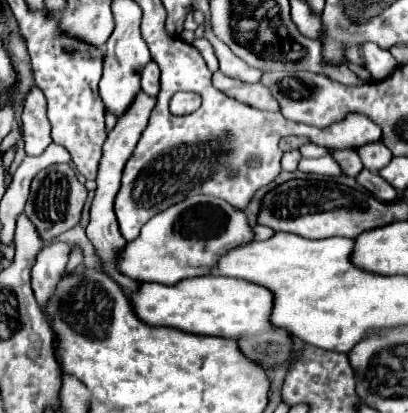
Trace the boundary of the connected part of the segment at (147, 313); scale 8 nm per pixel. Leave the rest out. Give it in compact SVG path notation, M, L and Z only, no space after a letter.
M194 276L180 280L174 286L164 286L156 282L140 282L138 290L128 292L134 314L150 326L176 328L190 334L220 336L220 338L240 338L240 348L244 354L264 368L276 364L288 364L292 358L292 342L286 330L274 328L268 322L272 310L272 294L258 284L224 278L224 276Z

